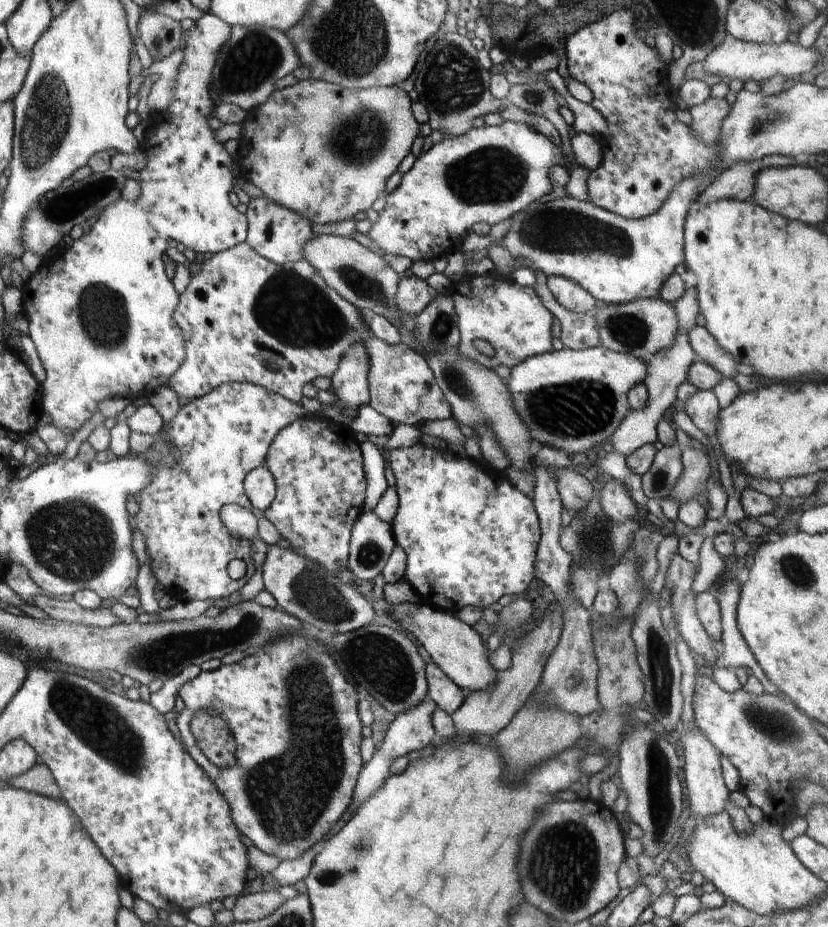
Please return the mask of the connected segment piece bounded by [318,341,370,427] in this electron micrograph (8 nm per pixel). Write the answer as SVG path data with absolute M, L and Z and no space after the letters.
M362 341L355 343L340 360L331 378L332 391L338 398L336 406L322 404L320 416L350 427L360 406L369 405L369 355Z

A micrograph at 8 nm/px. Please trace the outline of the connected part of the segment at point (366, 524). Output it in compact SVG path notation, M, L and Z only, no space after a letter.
M363 512L351 530L348 557L349 573L360 580L372 580L382 572L396 545L392 523L384 522L374 512Z

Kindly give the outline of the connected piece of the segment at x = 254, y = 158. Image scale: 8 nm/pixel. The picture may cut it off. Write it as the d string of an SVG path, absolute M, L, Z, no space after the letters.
M312 78L297 81L296 84L282 89L276 89L272 96L260 104L260 106L250 109L246 113L246 118L242 123L241 137L235 142L235 149L238 157L239 176L254 184L266 196L274 202L297 212L301 217L308 218L311 223L330 224L351 220L359 212L367 212L382 195L385 193L388 179L397 172L399 164L403 158L410 153L412 144L416 137L420 135L421 126L412 115L413 103L401 85L394 87L369 87L366 89L344 88L338 84L332 84L324 80L314 80Z

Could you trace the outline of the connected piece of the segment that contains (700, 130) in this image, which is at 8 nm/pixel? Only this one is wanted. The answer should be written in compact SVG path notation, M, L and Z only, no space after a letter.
M708 98L689 109L692 115L691 128L704 145L714 145L720 133L720 124L728 115L729 106L724 99Z

